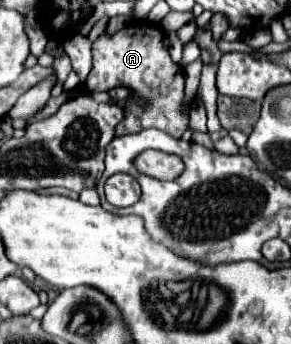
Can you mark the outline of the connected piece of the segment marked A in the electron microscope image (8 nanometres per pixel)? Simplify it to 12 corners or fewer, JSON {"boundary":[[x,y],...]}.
{"boundary":[[134,22],[92,44],[90,92],[124,86],[116,136],[188,130],[182,68],[166,32]]}

